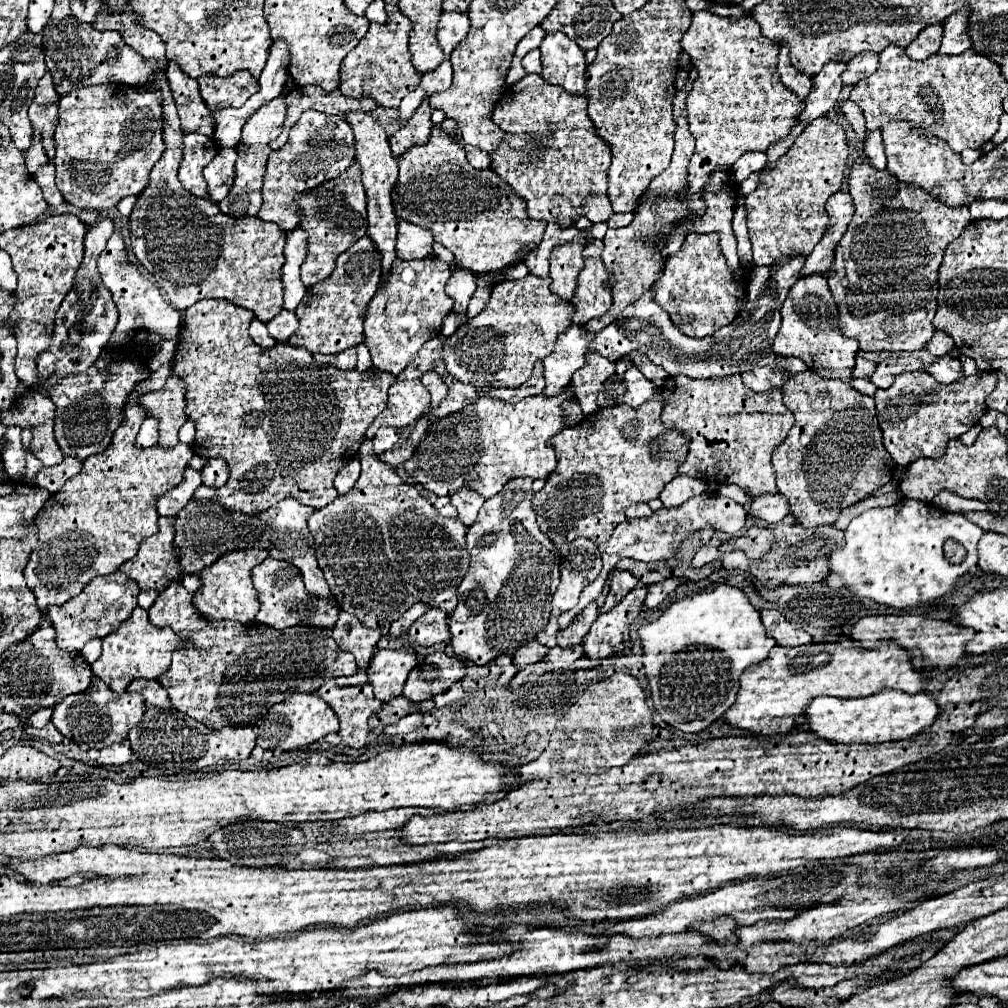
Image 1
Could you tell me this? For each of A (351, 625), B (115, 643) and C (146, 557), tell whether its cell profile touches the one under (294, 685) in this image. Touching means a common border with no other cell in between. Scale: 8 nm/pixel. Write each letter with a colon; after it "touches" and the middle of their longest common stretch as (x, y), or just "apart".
A: touches (345, 650)
B: touches (175, 649)
C: touches (168, 585)

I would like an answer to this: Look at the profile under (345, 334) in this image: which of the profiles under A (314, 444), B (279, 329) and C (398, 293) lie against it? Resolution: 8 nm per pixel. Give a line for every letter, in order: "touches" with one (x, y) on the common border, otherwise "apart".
A: touches (300, 346)
B: touches (297, 325)
C: touches (365, 313)

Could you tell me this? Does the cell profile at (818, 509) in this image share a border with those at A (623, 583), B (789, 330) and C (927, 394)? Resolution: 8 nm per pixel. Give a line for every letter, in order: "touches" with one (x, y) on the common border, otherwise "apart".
A: apart
B: touches (828, 377)
C: touches (882, 433)

